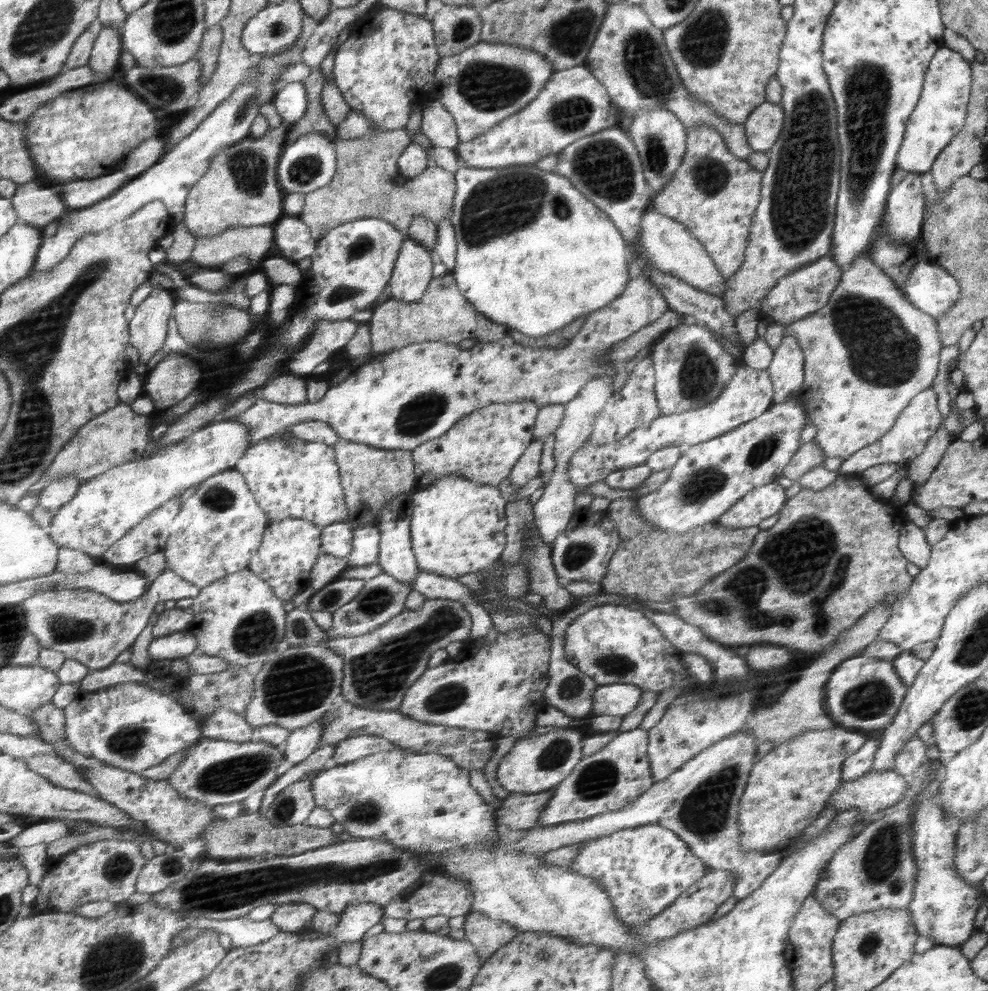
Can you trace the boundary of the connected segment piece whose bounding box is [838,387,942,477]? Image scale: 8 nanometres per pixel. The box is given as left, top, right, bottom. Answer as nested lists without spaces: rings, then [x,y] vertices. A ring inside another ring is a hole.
[[[932,387],[920,392],[904,408],[902,414],[896,419],[895,426],[882,439],[870,444],[863,450],[846,458],[838,469],[840,477],[855,477],[862,474],[868,468],[892,462],[899,466],[907,467],[926,449],[928,440],[941,428],[942,416],[938,411],[938,395]]]

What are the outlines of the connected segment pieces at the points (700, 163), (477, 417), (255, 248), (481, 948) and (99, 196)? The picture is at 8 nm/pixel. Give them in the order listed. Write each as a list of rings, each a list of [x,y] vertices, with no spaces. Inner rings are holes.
[[[700,123],[687,127],[686,152],[675,178],[664,190],[652,194],[650,208],[671,216],[690,229],[723,276],[731,277],[744,261],[748,228],[760,202],[760,178],[762,172],[750,168],[732,153],[720,131]]]
[[[534,401],[496,403],[479,408],[468,416],[463,416],[455,427],[440,439],[430,440],[411,451],[414,462],[414,492],[444,478],[444,476],[464,476],[470,481],[480,481],[487,485],[498,485],[515,469],[523,453],[534,440],[533,429],[539,405]]]
[[[274,226],[235,227],[214,238],[198,237],[192,261],[199,268],[220,268],[226,262],[248,256],[248,271],[260,269],[275,242]]]
[[[468,912],[463,928],[466,932],[465,940],[475,945],[476,951],[483,962],[486,962],[499,951],[506,947],[517,935],[519,929],[503,922],[491,920],[480,912]]]
[[[118,170],[112,172],[112,176],[104,176],[94,182],[72,182],[61,188],[66,196],[70,210],[83,209],[86,206],[94,206],[116,192],[122,190],[132,178],[128,178],[128,172]]]

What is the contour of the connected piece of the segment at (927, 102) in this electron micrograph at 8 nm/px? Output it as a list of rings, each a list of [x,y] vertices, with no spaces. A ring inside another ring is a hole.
[[[940,47],[925,72],[923,90],[906,124],[898,165],[908,172],[925,173],[931,170],[940,151],[963,130],[970,95],[970,64],[955,49]]]

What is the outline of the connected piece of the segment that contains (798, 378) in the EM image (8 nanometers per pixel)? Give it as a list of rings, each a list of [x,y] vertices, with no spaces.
[[[784,336],[784,340],[780,346],[773,350],[773,358],[770,366],[766,369],[774,381],[775,400],[774,403],[786,402],[797,396],[802,388],[804,376],[804,352],[798,346],[794,336]]]

